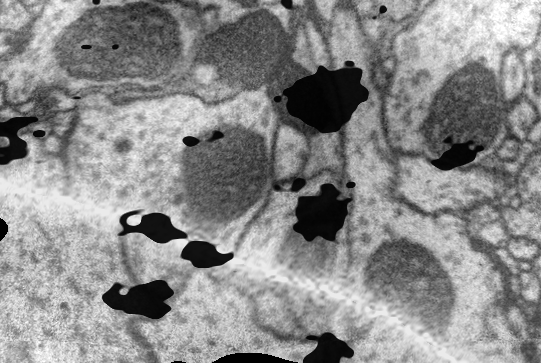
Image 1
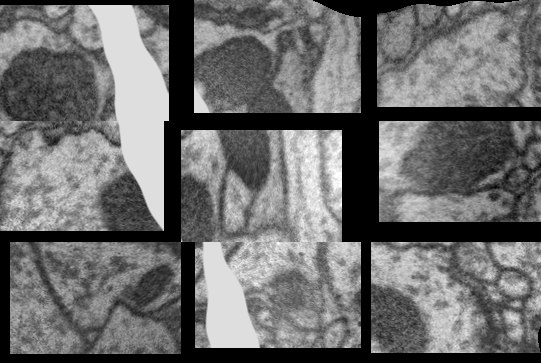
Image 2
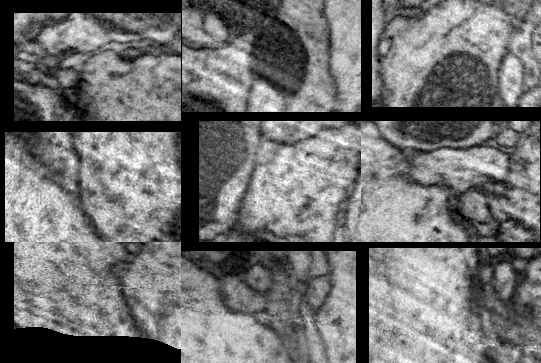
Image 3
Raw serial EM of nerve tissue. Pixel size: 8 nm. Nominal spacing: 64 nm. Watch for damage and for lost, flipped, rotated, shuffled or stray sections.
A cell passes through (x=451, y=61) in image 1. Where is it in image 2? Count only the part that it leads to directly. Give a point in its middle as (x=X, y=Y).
(x=442, y=130)

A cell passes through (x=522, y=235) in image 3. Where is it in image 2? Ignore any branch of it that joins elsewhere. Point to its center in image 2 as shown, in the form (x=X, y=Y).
(x=513, y=284)

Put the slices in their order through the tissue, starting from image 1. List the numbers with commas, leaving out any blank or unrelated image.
1, 2, 3

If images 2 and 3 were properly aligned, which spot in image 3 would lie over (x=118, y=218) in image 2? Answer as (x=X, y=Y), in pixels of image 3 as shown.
(x=176, y=146)

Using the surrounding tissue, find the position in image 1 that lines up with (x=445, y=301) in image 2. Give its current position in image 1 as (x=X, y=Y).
(x=464, y=265)

